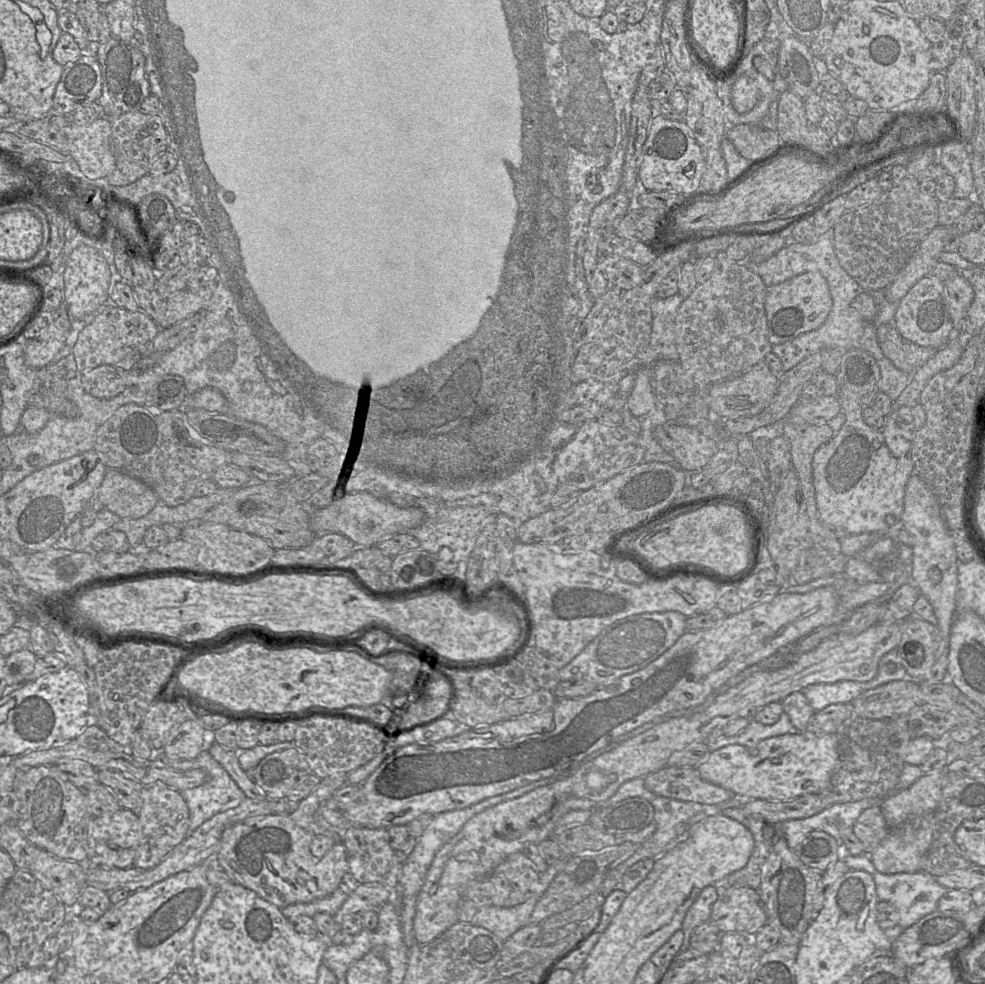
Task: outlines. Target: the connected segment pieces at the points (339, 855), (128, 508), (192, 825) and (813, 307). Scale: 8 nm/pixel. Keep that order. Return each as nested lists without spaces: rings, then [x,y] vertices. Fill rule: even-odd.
[[[335,775],[322,779],[312,793],[294,804],[289,814],[267,814],[248,818],[224,830],[214,863],[222,867],[241,886],[254,891],[262,899],[282,909],[288,905],[310,903],[329,896],[339,888],[342,877],[349,871],[346,847],[338,840],[321,858],[316,859],[310,851],[314,834],[316,812],[339,788],[347,783],[347,775]]]
[[[108,469],[95,497],[120,518],[138,519],[158,503],[157,494],[141,480],[116,469]]]
[[[207,750],[192,760],[189,770],[205,770],[208,780],[201,786],[181,792],[189,809],[188,835],[216,814],[238,806],[246,797],[228,772]]]
[[[805,272],[785,282],[766,288],[765,312],[768,341],[782,344],[820,327],[832,309],[832,298],[826,279],[818,272]]]

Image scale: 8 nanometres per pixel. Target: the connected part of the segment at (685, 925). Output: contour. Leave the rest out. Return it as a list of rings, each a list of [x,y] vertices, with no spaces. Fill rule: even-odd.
[[[707,886],[697,896],[689,907],[682,922],[681,931],[684,938],[679,953],[690,948],[690,936],[692,931],[700,924],[710,920],[711,907],[718,899],[715,887]]]

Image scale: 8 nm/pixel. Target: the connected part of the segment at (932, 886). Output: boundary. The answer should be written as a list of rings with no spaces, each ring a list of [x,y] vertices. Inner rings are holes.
[[[843,853],[842,859],[849,870],[861,870],[869,873],[874,879],[878,899],[890,902],[894,906],[893,913],[888,918],[888,922],[881,923],[881,927],[892,939],[896,938],[903,929],[911,926],[923,916],[935,911],[938,900],[948,890],[940,885],[935,877],[924,871],[883,874],[876,870],[868,855],[852,856]]]

